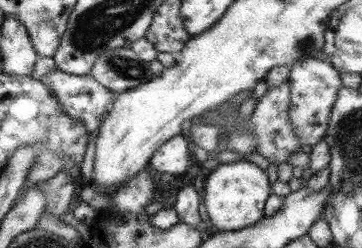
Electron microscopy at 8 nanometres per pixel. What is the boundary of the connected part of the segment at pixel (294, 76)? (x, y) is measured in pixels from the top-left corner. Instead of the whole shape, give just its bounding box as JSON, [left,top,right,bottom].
[290,58,342,146]

